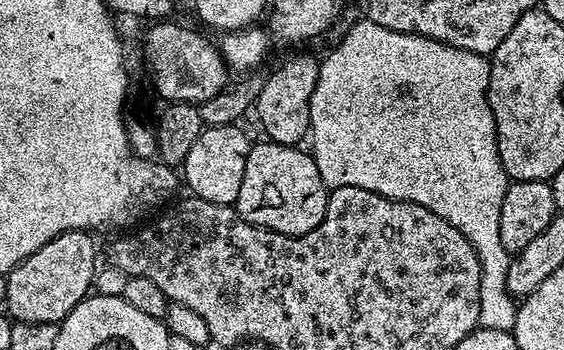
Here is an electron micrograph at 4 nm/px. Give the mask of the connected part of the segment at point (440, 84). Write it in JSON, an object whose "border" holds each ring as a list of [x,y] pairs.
{"border":[[[363,18],[341,38],[336,49],[328,57],[320,60],[320,73],[314,86],[314,94],[310,94],[310,151],[318,166],[318,174],[322,174],[322,182],[330,190],[342,186],[362,186],[362,190],[370,190],[374,194],[382,194],[391,200],[405,200],[418,206],[426,206],[438,218],[446,218],[454,230],[458,230],[474,246],[480,263],[480,322],[479,327],[490,330],[511,332],[516,321],[518,307],[517,297],[508,292],[506,274],[510,274],[513,253],[502,246],[502,198],[506,198],[506,190],[510,177],[500,161],[498,142],[496,141],[496,123],[494,114],[488,105],[488,83],[490,82],[491,63],[477,52],[455,48],[449,44],[438,42],[434,38],[426,38],[409,32],[390,30],[386,26],[378,26],[378,22],[370,22]]]}

